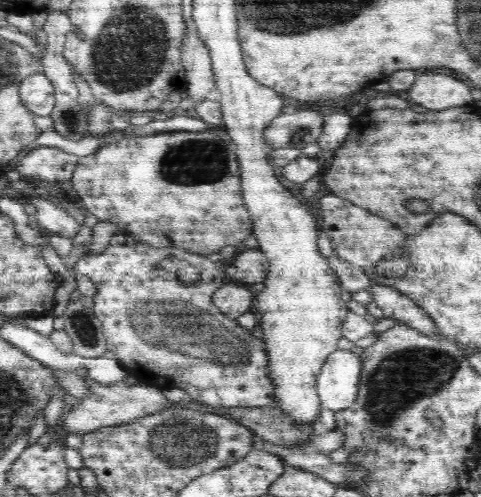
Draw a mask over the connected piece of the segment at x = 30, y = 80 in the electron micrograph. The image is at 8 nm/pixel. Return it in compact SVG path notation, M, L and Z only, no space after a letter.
M43 72L26 77L19 85L19 96L23 105L37 116L50 115L55 105L53 84Z

